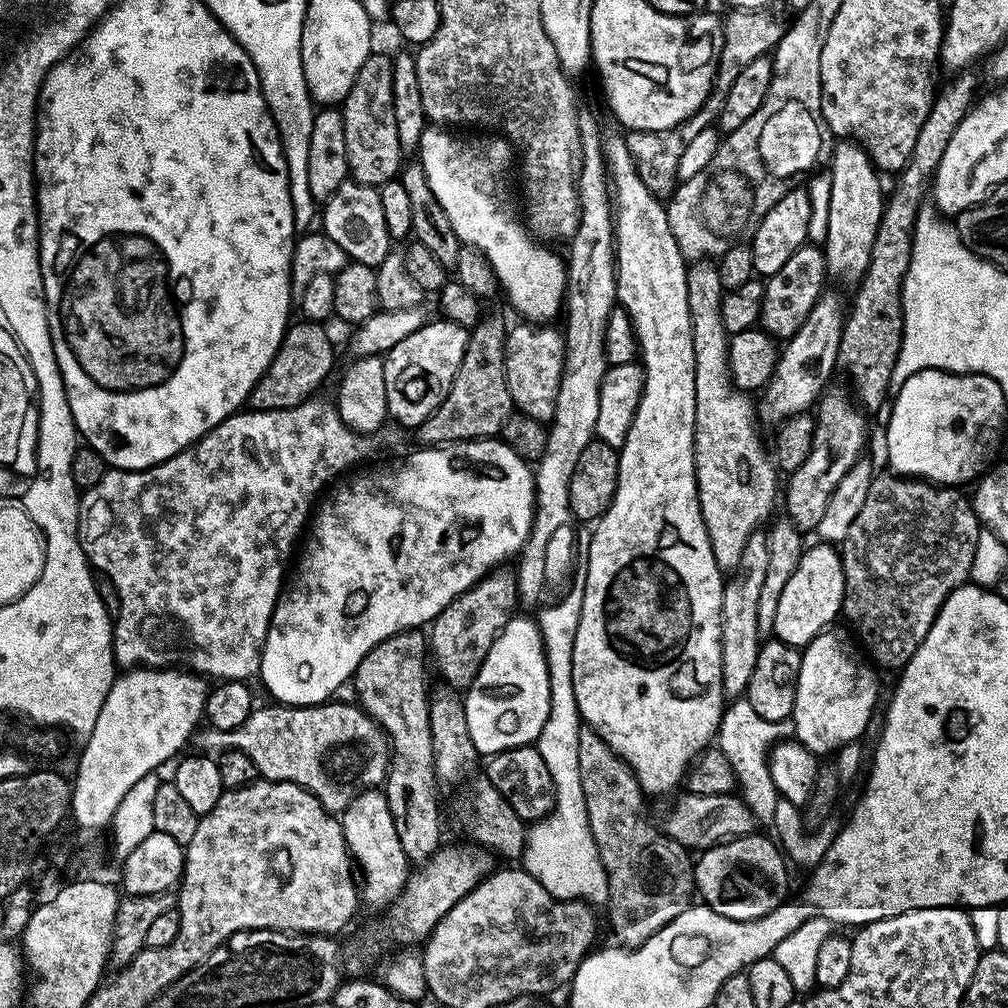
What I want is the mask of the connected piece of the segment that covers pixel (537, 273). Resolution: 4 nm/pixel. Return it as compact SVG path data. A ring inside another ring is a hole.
M440 126L425 127L418 149L418 163L426 170L426 182L430 182L430 190L434 190L434 198L442 210L446 210L446 218L450 218L450 226L454 226L454 234L461 245L476 248L484 253L494 274L499 291L504 292L508 304L514 311L528 322L552 322L556 315L561 315L564 303L564 289L568 287L568 273L563 259L560 260L551 252L551 247L537 242L525 227L516 221L510 205L504 201L508 192L508 171L514 168L514 149L499 134L476 134L480 136L455 136L455 131L445 130Z

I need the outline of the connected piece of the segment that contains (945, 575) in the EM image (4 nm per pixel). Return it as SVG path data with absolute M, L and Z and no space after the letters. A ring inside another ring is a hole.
M895 474L887 475L873 475L872 485L866 494L866 502L862 502L862 510L858 510L858 518L854 518L854 522L850 522L850 530L846 530L846 538L839 545L838 551L840 561L842 562L842 570L844 571L843 619L848 619L849 626L856 631L857 638L864 643L865 649L863 648L863 651L870 657L873 665L879 666L881 669L884 667L899 670L904 667L904 663L908 661L908 657L914 654L914 650L918 650L922 638L926 638L926 634L930 630L930 626L934 622L934 618L938 614L938 610L942 606L944 599L955 588L961 588L969 579L971 566L974 562L975 546L978 544L982 525L980 519L976 517L975 510L972 509L969 497L967 495L963 496L960 493L963 491L959 487L937 486L931 482L925 482L915 478L901 478Z

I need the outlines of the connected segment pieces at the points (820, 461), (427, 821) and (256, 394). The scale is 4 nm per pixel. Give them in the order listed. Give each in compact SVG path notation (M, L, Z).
M831 390L821 395L814 408L816 429L812 432L810 454L806 454L806 462L802 462L802 466L798 466L798 470L787 477L788 489L782 492L782 508L784 504L788 511L785 512L787 519L794 521L801 533L815 533L818 522L822 522L822 514L826 514L826 502L830 502L830 494L834 494L838 482L842 482L846 470L850 470L850 466L865 455L864 443L868 440L865 413L849 400L842 393Z
M410 628L407 632L399 632L378 642L378 646L374 646L374 650L370 650L366 654L366 658L362 658L362 662L356 667L356 675L350 681L351 687L356 687L357 698L355 697L355 699L358 701L359 707L363 708L369 717L384 729L390 741L392 753L382 791L390 806L390 814L394 814L394 830L398 830L398 838L402 841L402 850L406 850L409 861L416 866L423 865L442 846L440 804L436 801L438 781L434 766L434 746L428 721L430 644L425 633L424 636L422 633L420 628Z
M303 318L289 323L284 332L284 341L278 354L270 362L266 374L258 378L254 390L248 396L247 407L253 412L262 410L286 410L297 408L303 400L315 397L324 384L324 379L332 370L336 352L332 349L332 340L323 323Z

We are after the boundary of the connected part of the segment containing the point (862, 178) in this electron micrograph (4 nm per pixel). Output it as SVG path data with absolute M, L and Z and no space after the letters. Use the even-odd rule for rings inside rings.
M840 142L832 152L831 180L829 182L829 204L826 209L825 238L822 243L824 271L840 284L855 286L870 266L870 254L874 250L874 234L878 234L878 222L884 213L885 189L880 189L881 177L863 148L855 142Z

